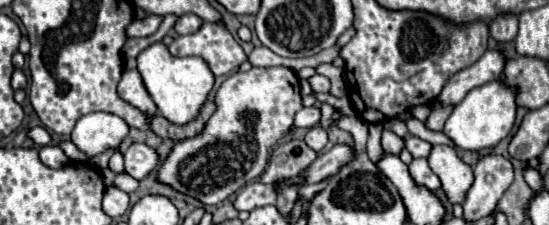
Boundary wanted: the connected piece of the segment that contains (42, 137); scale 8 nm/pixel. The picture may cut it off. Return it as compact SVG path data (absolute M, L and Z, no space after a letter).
M40 126L32 128L32 130L28 132L28 136L30 136L36 144L40 144L40 146L48 146L48 144L52 144L52 136L50 136L50 132L46 132L46 130L40 128Z

